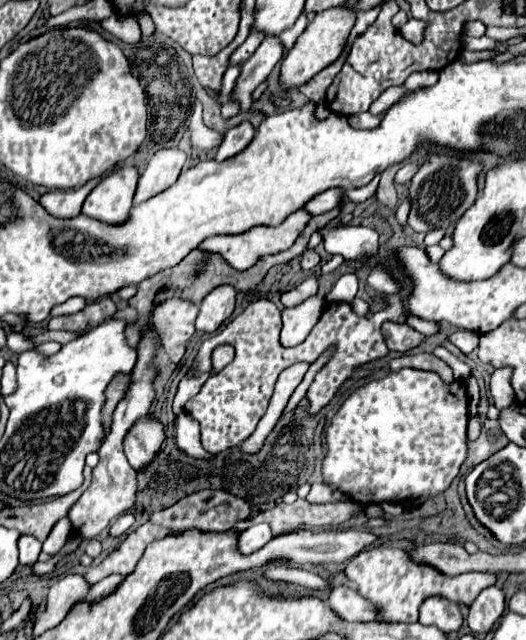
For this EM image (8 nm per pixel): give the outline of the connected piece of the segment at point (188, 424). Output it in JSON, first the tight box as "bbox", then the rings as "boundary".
{"bbox":[176,415,212,457],"boundary":[[[176,415],[176,443],[192,457],[212,457],[200,445],[200,425],[190,415]]]}

